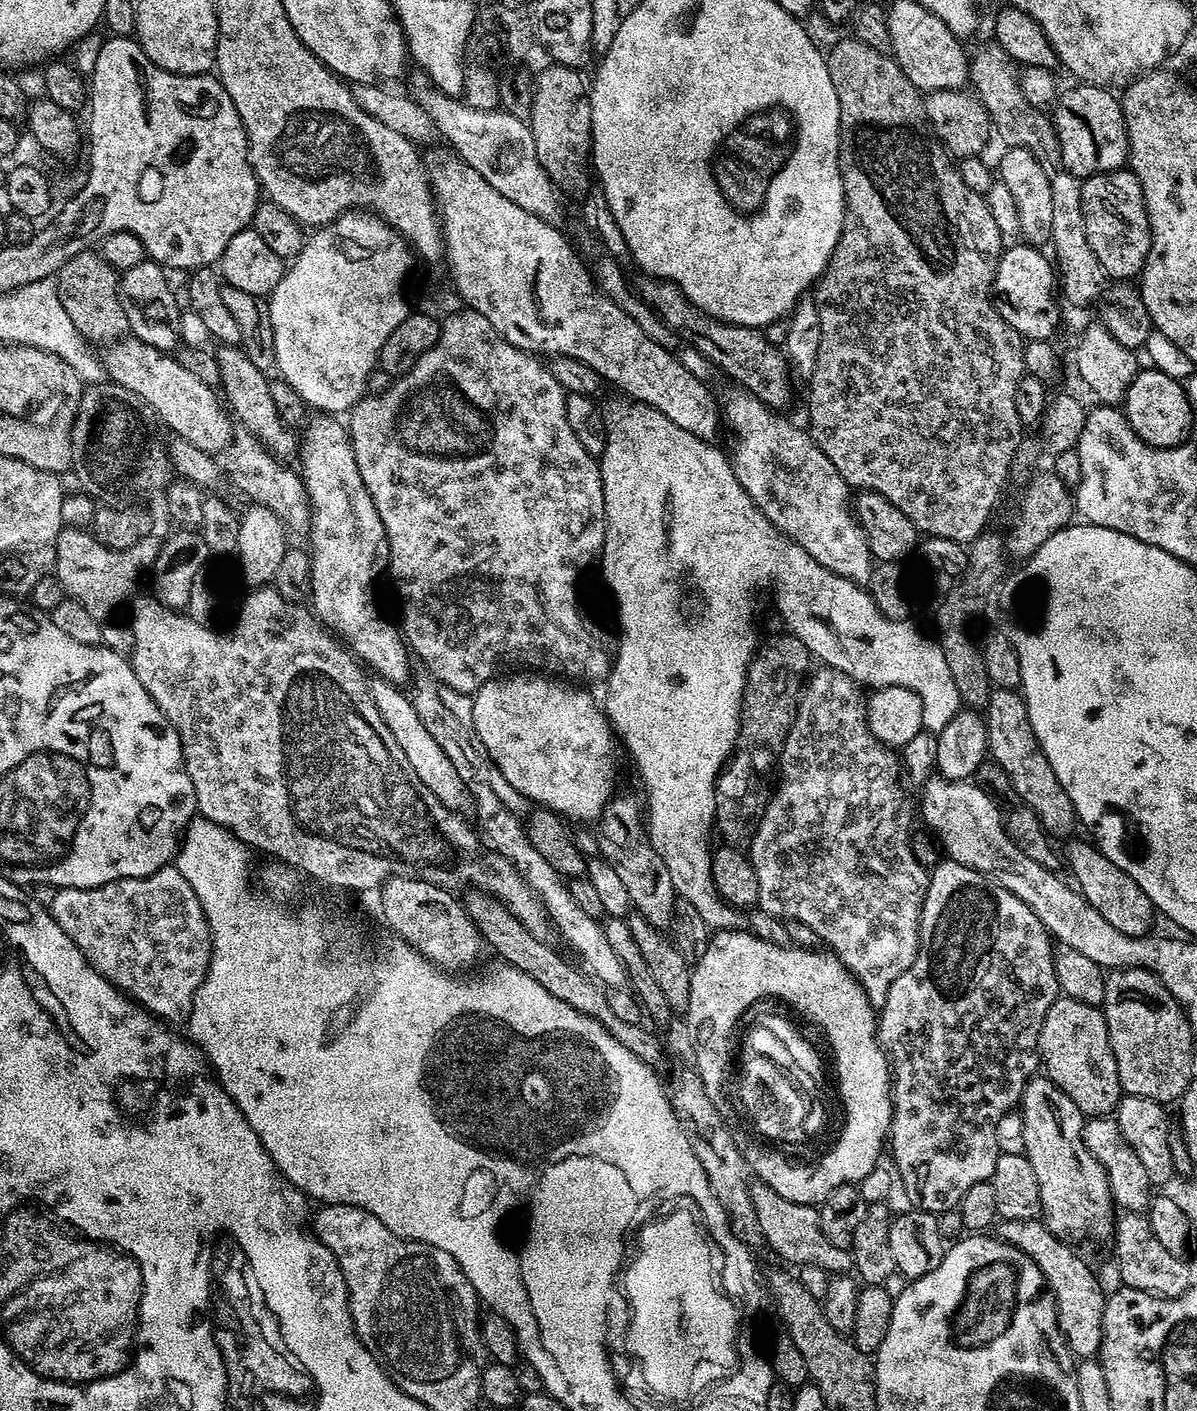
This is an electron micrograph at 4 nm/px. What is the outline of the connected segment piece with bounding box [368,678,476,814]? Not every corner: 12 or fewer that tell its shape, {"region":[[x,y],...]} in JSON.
{"region":[[389,680],[368,693],[414,774],[442,806],[471,813],[476,799],[412,700]]}

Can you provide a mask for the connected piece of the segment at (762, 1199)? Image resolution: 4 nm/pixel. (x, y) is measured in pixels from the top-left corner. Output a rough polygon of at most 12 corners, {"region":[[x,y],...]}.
{"region":[[753,1179],[763,1241],[794,1266],[853,1271],[851,1251],[822,1234],[819,1207]]}

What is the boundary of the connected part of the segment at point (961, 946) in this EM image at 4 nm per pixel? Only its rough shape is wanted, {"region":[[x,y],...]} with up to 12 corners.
{"region":[[947,858],[878,1012],[919,1211],[991,1181],[1060,992],[1022,898]]}

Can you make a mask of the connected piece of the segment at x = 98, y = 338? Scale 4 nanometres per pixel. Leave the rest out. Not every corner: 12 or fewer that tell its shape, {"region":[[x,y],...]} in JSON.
{"region":[[99,251],[54,279],[70,322],[107,346],[129,335],[121,273]]}

